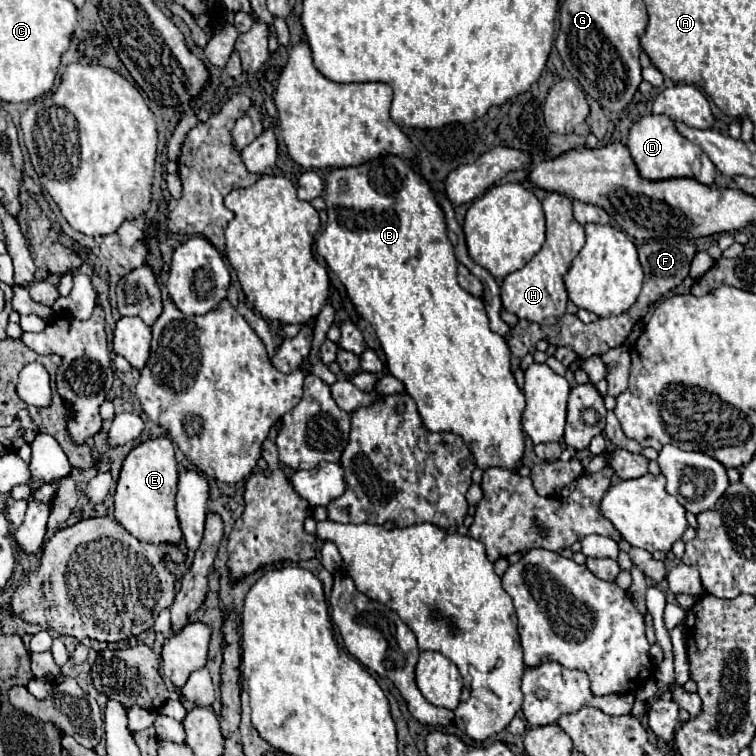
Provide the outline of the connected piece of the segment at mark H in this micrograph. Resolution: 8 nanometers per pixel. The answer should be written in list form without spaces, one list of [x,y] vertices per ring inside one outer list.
[[[560,193],[548,195],[544,201],[546,213],[546,243],[522,269],[510,273],[502,283],[502,305],[508,313],[514,313],[518,319],[528,323],[538,323],[542,327],[556,325],[566,313],[568,291],[564,285],[564,275],[568,273],[572,261],[584,247],[584,227],[572,217],[572,199]]]

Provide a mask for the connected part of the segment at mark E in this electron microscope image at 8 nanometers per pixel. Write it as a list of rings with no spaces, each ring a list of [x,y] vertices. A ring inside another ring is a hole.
[[[154,437],[134,447],[124,463],[114,493],[116,521],[138,541],[144,543],[178,543],[182,539],[176,517],[178,471],[174,447],[168,437]]]

